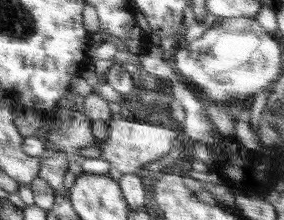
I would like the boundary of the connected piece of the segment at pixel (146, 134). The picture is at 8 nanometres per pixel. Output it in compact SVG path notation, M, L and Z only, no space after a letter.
M115 117L108 121L107 138L99 142L101 157L109 161L121 173L137 173L138 170L157 159L167 155L181 135L177 125L141 123L123 117Z

